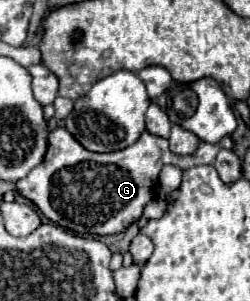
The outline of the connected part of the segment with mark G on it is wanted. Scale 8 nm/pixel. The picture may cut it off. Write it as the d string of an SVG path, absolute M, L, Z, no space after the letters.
M56 127L48 133L48 149L26 179L22 179L22 197L30 199L42 215L46 215L56 225L74 231L78 235L114 235L122 233L130 223L134 223L144 205L152 197L154 183L164 165L174 163L180 169L190 169L194 165L214 163L218 149L232 149L232 139L224 137L218 143L200 143L198 151L186 157L170 153L168 141L152 133L142 133L140 139L120 151L112 153L90 153L82 149L66 129Z

